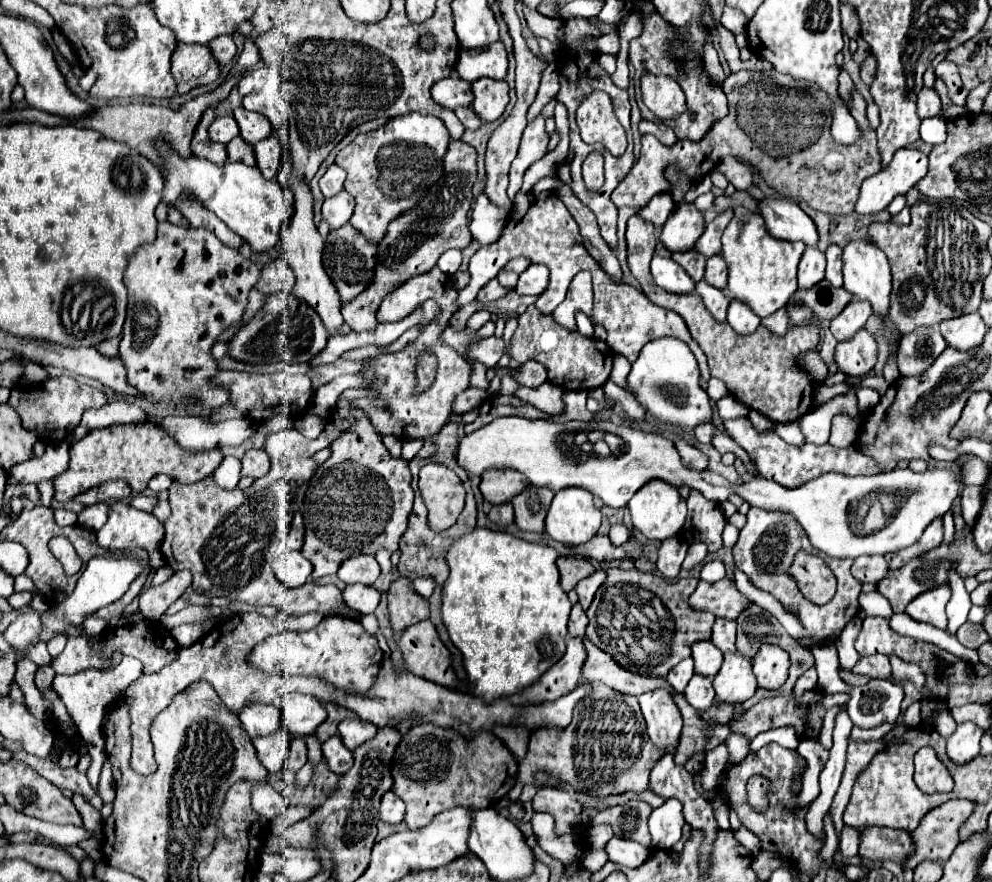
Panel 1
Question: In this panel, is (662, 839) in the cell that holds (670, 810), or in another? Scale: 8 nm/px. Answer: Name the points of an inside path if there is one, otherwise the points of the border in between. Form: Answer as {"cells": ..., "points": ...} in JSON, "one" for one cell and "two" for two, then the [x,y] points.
{"cells":"one","points":[[657,821]]}

